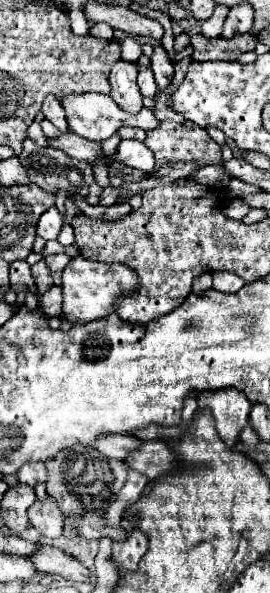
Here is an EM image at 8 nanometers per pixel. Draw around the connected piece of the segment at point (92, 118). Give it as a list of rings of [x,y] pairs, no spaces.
[[[70,93],[70,95],[64,95],[62,97],[62,105],[66,109],[66,119],[68,119],[68,127],[70,131],[74,131],[76,135],[84,137],[84,139],[90,139],[90,141],[104,141],[108,137],[112,137],[116,133],[118,127],[124,127],[124,125],[130,125],[130,127],[140,127],[140,129],[154,129],[158,127],[158,119],[154,117],[154,113],[148,109],[148,107],[142,107],[140,113],[126,113],[122,111],[114,99],[110,95],[102,95],[102,93]]]

